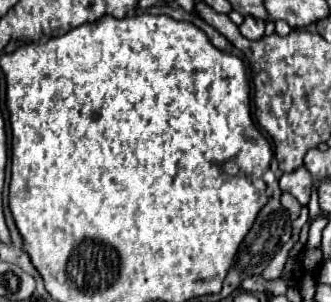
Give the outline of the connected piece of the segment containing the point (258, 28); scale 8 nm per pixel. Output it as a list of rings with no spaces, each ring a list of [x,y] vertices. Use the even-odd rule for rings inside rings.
[[[244,16],[244,22],[238,26],[242,36],[250,40],[258,40],[264,36],[264,20],[258,20],[254,16]]]

